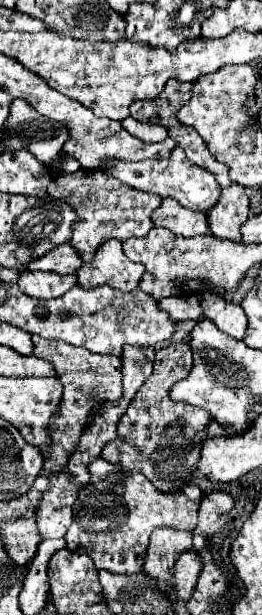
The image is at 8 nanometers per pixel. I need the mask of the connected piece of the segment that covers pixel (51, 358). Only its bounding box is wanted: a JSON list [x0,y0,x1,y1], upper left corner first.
[34,339,122,431]

